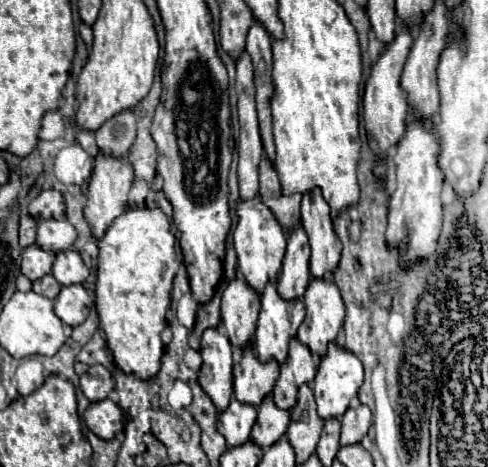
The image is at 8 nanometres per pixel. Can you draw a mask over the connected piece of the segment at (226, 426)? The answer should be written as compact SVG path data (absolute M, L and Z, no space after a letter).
M232 398L228 408L224 412L218 412L216 428L218 432L222 432L228 446L238 446L250 440L250 428L254 426L254 416L256 416L254 406Z

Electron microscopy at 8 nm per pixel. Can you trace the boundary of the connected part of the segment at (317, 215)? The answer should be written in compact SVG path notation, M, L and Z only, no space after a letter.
M312 188L302 196L302 224L310 238L310 272L312 276L324 276L326 272L334 272L338 266L338 252L342 252L342 244L334 232L330 206L322 198L320 188Z

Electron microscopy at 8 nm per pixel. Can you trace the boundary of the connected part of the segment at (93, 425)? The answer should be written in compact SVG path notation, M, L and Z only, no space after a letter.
M100 400L90 404L84 414L86 426L102 440L112 440L118 432L124 430L124 412L112 400Z

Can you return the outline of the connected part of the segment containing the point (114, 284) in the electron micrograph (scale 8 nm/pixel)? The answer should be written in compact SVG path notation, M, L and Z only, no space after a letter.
M126 208L98 240L98 280L96 310L100 326L106 332L114 362L124 372L134 372L148 380L160 370L164 344L160 334L166 326L172 280L178 270L176 240L170 232L170 220L162 208Z

